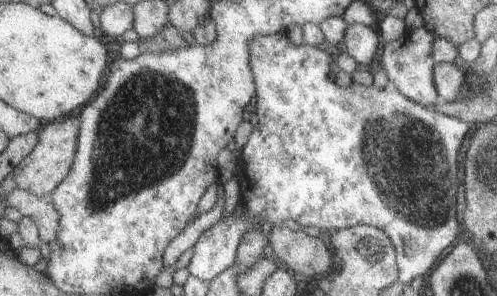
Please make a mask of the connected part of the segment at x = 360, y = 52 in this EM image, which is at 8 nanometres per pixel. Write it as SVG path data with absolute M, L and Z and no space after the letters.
M360 24L344 26L345 54L356 60L362 69L374 69L380 52L380 38L377 29Z

